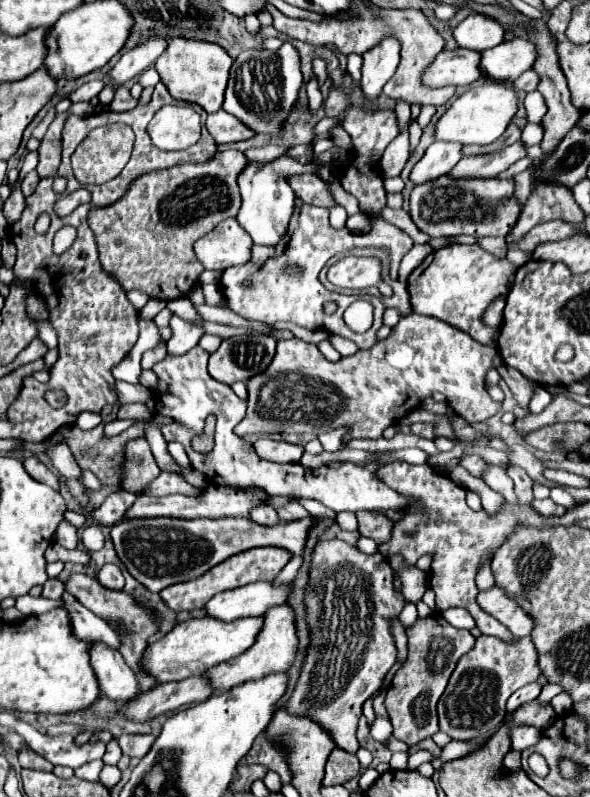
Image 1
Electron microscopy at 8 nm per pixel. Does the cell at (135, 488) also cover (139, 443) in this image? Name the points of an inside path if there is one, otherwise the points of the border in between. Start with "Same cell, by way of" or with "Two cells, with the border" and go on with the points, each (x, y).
Same cell, by way of (134, 466)

